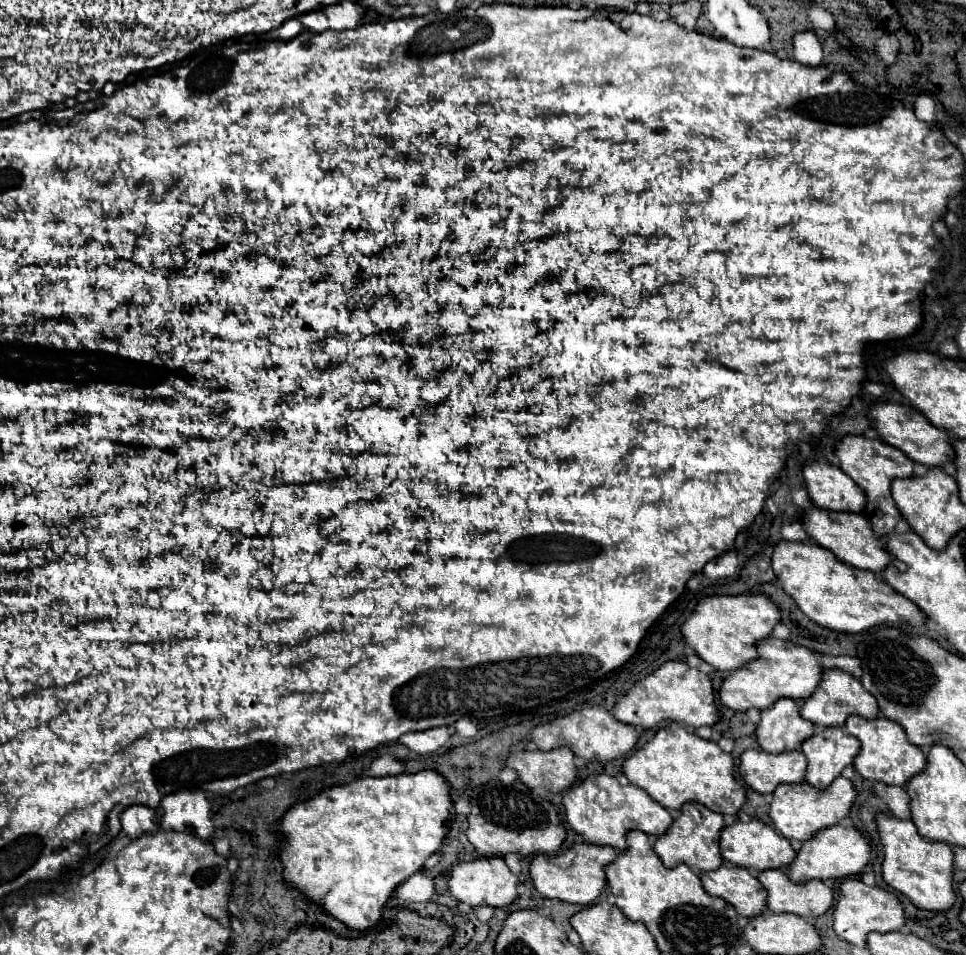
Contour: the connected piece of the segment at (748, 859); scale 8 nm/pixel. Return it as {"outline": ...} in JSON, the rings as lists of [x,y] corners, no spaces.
{"outline":[[[751,819],[751,821],[735,821],[733,825],[725,827],[721,831],[721,857],[737,867],[753,869],[753,871],[765,871],[765,869],[781,869],[789,865],[795,859],[795,851],[783,835],[779,835],[773,827],[763,823],[761,819]]]}

